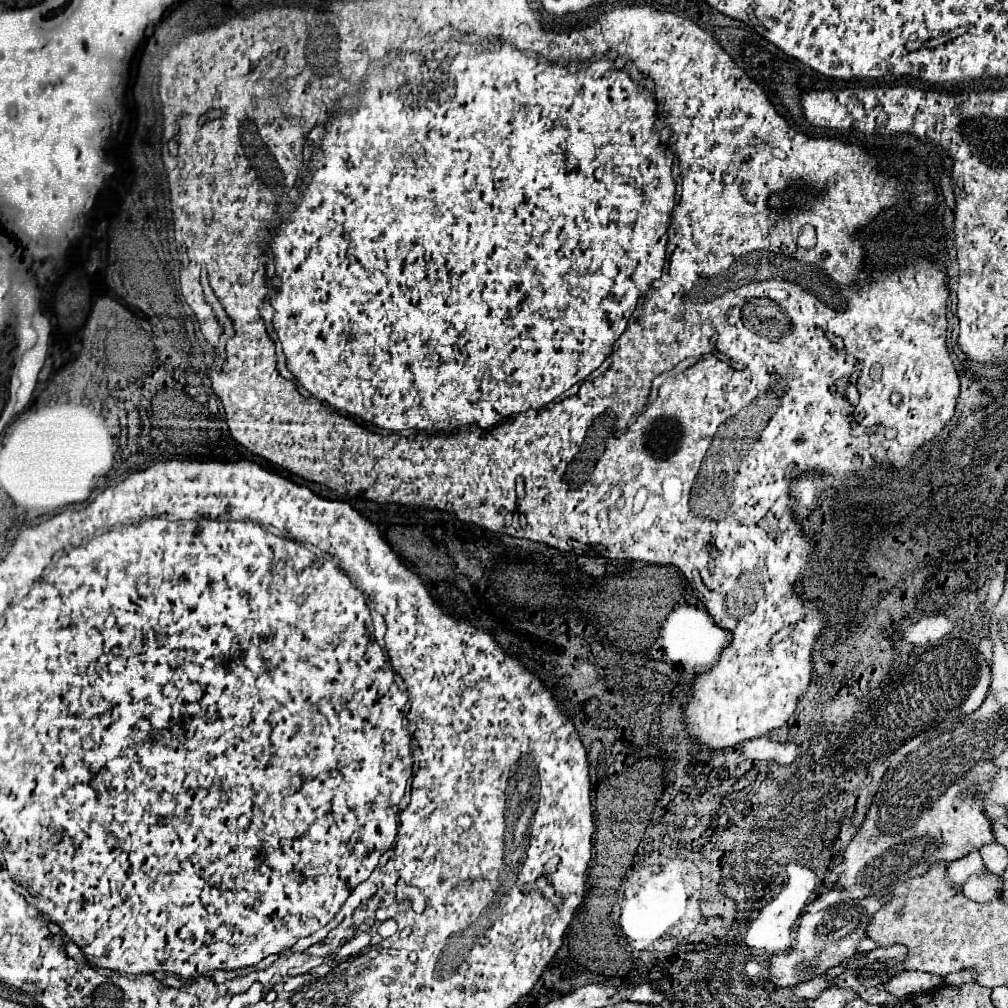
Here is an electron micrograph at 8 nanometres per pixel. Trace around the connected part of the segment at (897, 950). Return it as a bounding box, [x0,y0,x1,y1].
[836,945,908,991]

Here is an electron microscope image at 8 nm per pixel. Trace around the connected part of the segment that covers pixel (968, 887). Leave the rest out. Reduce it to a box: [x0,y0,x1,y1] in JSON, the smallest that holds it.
[962,871,1002,903]

